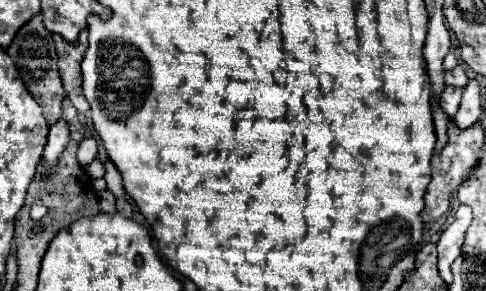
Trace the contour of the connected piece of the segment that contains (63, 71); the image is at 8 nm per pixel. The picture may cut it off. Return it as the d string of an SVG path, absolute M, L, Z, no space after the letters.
M52 35L52 41L56 45L58 69L66 89L66 97L72 101L78 113L88 113L90 105L82 95L82 73L80 73L82 51L78 51L78 47L72 43L66 43L60 35Z

